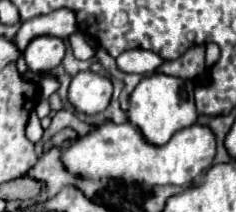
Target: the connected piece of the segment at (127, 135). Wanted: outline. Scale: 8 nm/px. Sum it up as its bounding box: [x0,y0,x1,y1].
[61,121,215,187]

